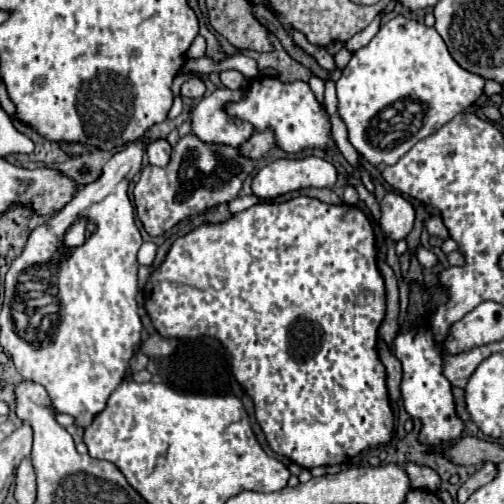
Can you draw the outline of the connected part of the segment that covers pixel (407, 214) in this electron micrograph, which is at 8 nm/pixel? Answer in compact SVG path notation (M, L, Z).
M388 193L380 201L380 209L382 209L380 229L384 235L390 235L394 241L400 241L412 231L416 211L408 199L404 199L398 193Z

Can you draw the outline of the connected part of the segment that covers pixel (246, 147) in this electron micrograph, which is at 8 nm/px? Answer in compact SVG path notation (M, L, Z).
M264 129L264 133L254 133L240 149L250 159L260 159L264 153L268 153L274 147L276 139L272 137L272 129Z

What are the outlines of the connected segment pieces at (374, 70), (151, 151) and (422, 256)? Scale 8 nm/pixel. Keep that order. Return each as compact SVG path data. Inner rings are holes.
M396 15L380 27L366 47L352 53L350 63L336 81L338 113L348 127L350 143L366 161L372 165L394 165L420 139L436 133L458 113L474 105L484 93L484 85L484 77L476 77L474 73L460 69L434 27ZM402 99L422 103L424 113L434 115L430 119L436 119L436 127L420 127L420 139L404 139L400 137L404 129L388 127L386 121L376 117L376 113L382 113L386 107Z
M158 139L158 141L152 141L146 149L146 155L148 155L148 161L156 167L164 167L168 161L170 161L170 151L172 147L168 145L166 139Z
M423 247L417 249L417 258L424 267L434 267L434 265L438 265L438 257L436 257L432 251L428 251L428 249Z

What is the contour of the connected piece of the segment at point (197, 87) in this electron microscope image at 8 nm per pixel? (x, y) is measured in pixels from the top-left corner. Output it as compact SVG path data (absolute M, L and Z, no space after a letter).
M194 77L194 79L188 79L184 85L182 85L182 97L190 97L190 99L202 99L204 97L204 91L206 91L206 85L202 83L200 77Z

